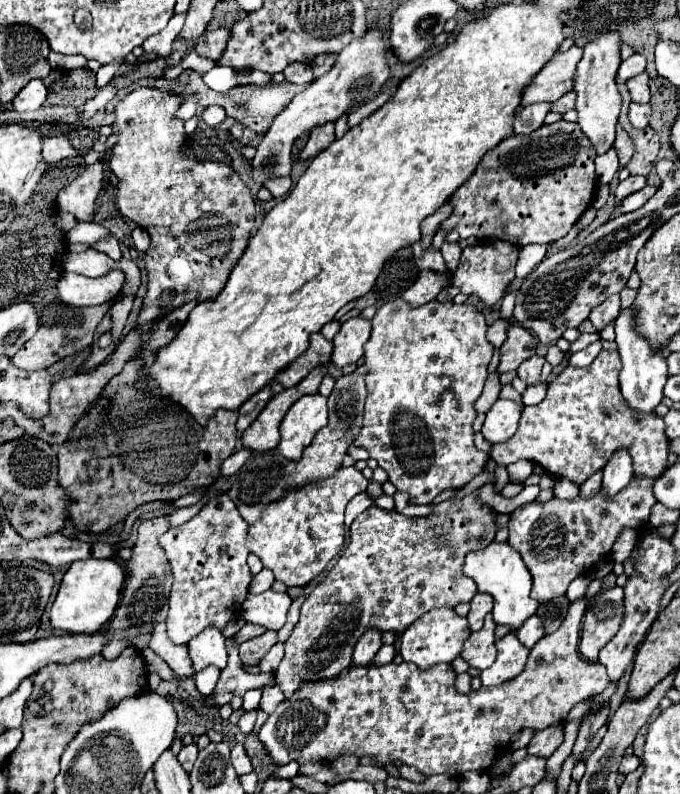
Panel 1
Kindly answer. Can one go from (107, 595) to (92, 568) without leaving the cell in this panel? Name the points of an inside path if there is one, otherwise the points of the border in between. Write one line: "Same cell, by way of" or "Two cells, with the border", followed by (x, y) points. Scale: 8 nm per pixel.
Same cell, by way of (85, 580)

